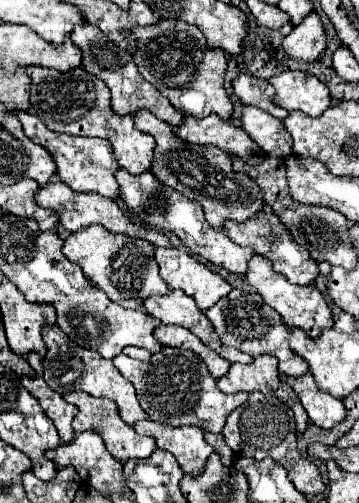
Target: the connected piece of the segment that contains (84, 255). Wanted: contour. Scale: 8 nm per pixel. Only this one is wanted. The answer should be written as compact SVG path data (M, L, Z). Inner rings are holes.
M99 224L79 230L65 240L63 254L69 262L75 262L83 268L83 274L97 284L115 304L123 308L143 310L143 300L147 296L163 296L169 292L167 282L159 276L159 266L155 262L155 248L147 240L129 238L125 234L111 234Z

